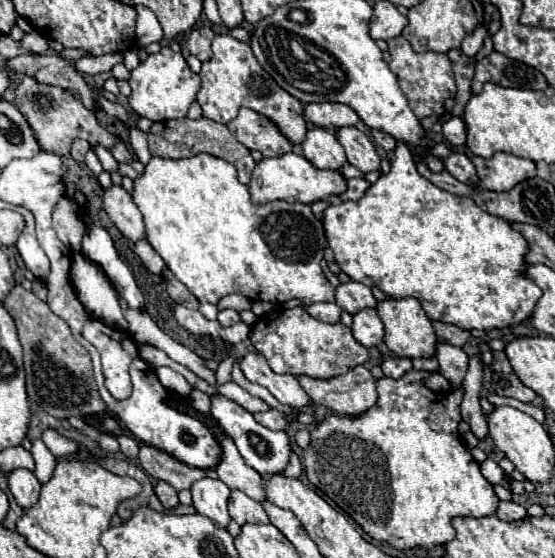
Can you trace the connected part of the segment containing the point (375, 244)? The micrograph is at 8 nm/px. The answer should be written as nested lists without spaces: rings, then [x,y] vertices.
[[[405,141],[397,143],[391,171],[381,175],[363,199],[329,205],[323,225],[327,229],[329,247],[333,249],[343,273],[363,285],[379,287],[389,297],[419,299],[429,319],[453,323],[469,331],[489,331],[529,319],[535,311],[535,301],[539,301],[539,287],[525,275],[525,255],[529,249],[527,239],[503,217],[489,215],[477,207],[471,197],[447,193],[421,177]]]

